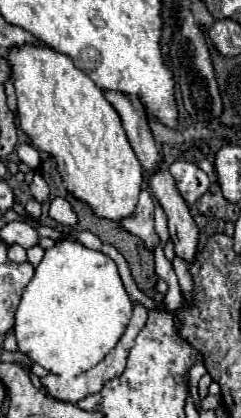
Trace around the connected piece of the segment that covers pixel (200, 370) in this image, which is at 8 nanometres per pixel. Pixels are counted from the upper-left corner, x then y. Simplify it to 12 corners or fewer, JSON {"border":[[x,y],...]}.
{"border":[[203,362],[195,363],[190,369],[190,392],[207,373]]}

